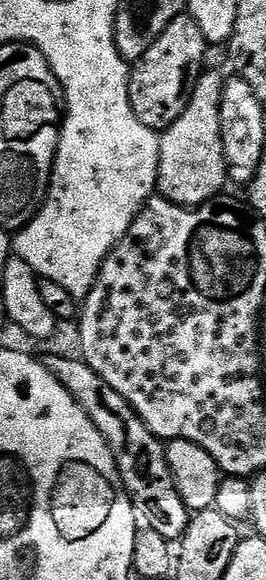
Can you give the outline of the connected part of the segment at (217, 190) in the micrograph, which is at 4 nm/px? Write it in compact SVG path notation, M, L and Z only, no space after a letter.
M182 119L171 123L160 134L159 175L157 189L160 196L171 203L188 209L206 205L214 197L222 196L225 180L229 177L230 158L223 151L223 123L215 119L209 121L189 121Z

